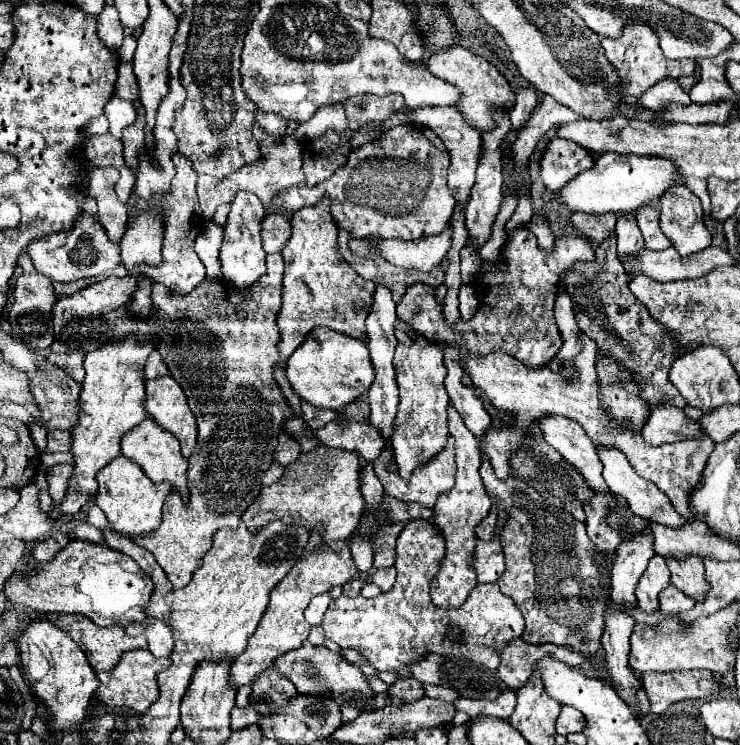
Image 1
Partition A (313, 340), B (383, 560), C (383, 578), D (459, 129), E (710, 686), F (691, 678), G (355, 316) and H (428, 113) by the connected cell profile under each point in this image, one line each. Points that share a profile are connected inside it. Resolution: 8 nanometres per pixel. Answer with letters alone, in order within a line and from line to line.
A
B
C
D H
E F
G

